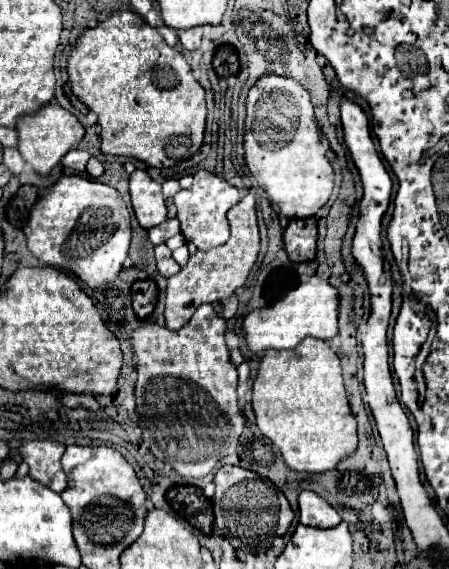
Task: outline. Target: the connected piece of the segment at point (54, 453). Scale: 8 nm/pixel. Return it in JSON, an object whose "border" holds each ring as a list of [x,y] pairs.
{"border":[[[23,439],[19,449],[19,457],[29,465],[29,477],[39,481],[41,485],[53,489],[55,493],[63,493],[67,487],[67,475],[61,469],[61,455],[65,453],[65,445],[51,439]]]}

